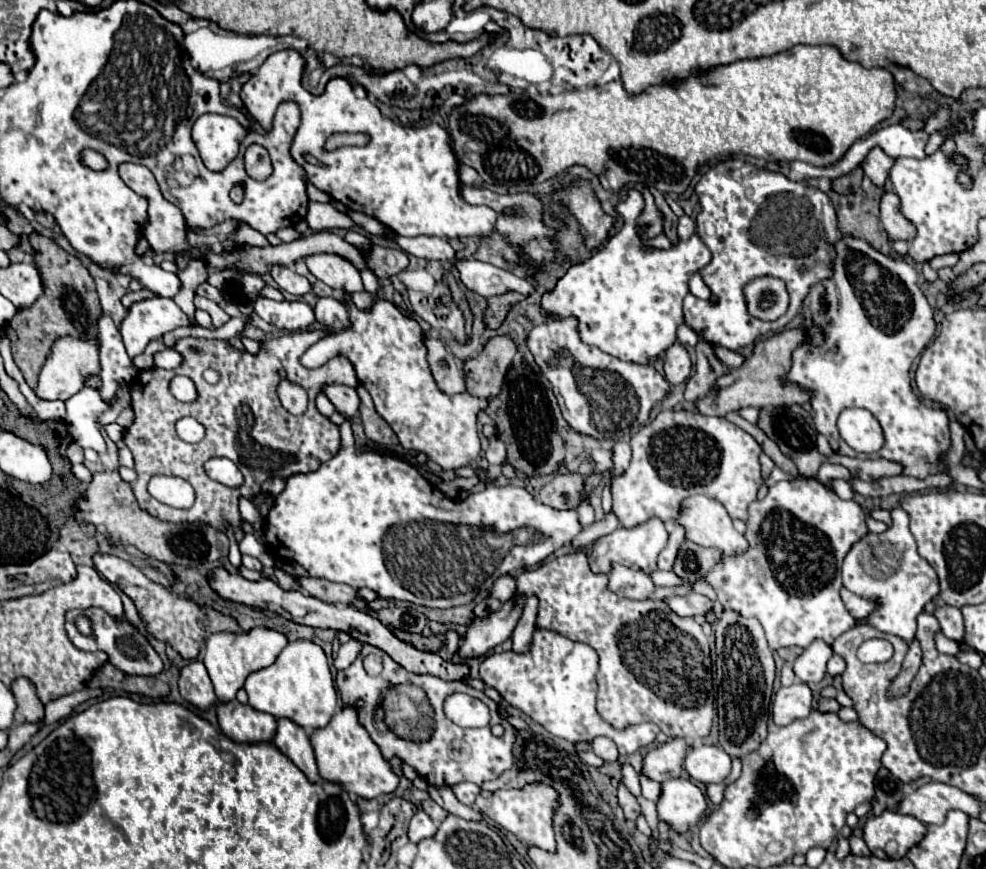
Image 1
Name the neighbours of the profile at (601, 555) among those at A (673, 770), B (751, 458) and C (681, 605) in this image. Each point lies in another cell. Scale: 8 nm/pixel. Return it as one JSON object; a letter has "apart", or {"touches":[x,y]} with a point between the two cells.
{"A":"apart","B":{"touches":[645,521]},"C":"apart"}

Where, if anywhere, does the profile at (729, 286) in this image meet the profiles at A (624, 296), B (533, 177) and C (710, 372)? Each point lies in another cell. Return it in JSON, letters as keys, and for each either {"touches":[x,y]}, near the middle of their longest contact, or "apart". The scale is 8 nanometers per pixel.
{"A":{"touches":[707,249]},"B":{"touches":[736,156]},"C":{"touches":[707,342]}}

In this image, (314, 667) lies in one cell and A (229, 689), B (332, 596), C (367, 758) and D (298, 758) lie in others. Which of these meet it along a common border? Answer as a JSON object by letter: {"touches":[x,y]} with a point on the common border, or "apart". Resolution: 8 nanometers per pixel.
{"A":{"touches":[267,666]},"B":"apart","C":{"touches":[324,725]},"D":{"touches":[294,722]}}

